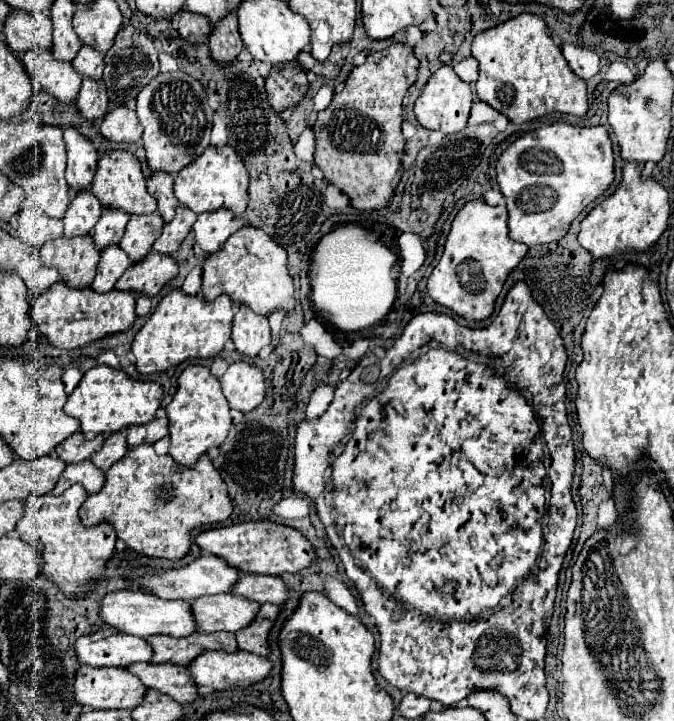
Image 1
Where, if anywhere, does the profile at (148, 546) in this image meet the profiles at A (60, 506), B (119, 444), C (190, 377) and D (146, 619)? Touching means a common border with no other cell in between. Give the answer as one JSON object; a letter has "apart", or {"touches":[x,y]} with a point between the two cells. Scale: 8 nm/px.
{"A":{"touches":[97,522]},"B":{"touches":[116,461]},"C":{"touches":[185,464]},"D":"apart"}

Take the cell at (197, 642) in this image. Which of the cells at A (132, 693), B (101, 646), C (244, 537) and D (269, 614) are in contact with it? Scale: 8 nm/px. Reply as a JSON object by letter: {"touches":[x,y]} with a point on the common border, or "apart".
{"A":"apart","B":{"touches":[150,648]},"C":"apart","D":{"touches":[236,640]}}

